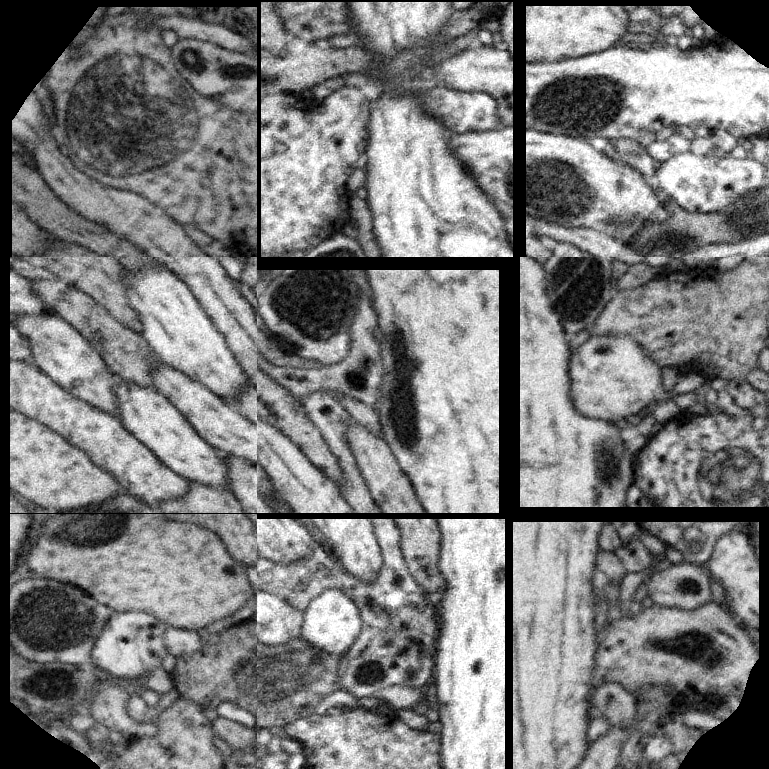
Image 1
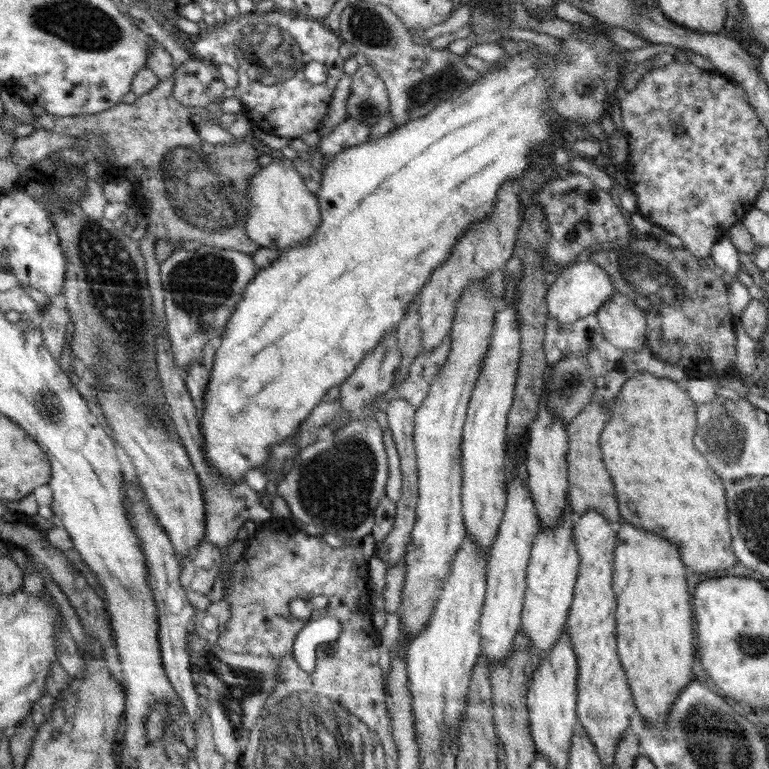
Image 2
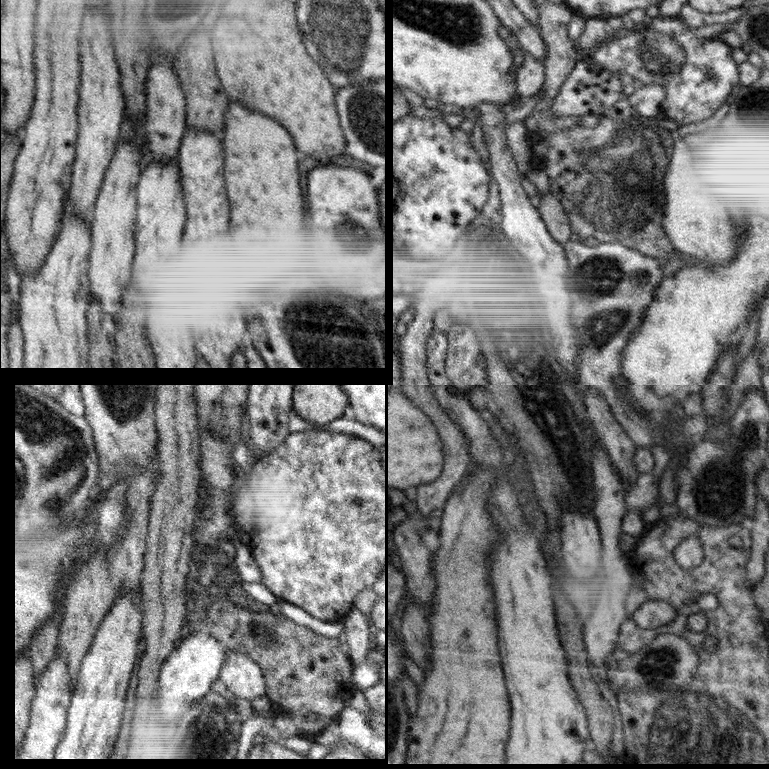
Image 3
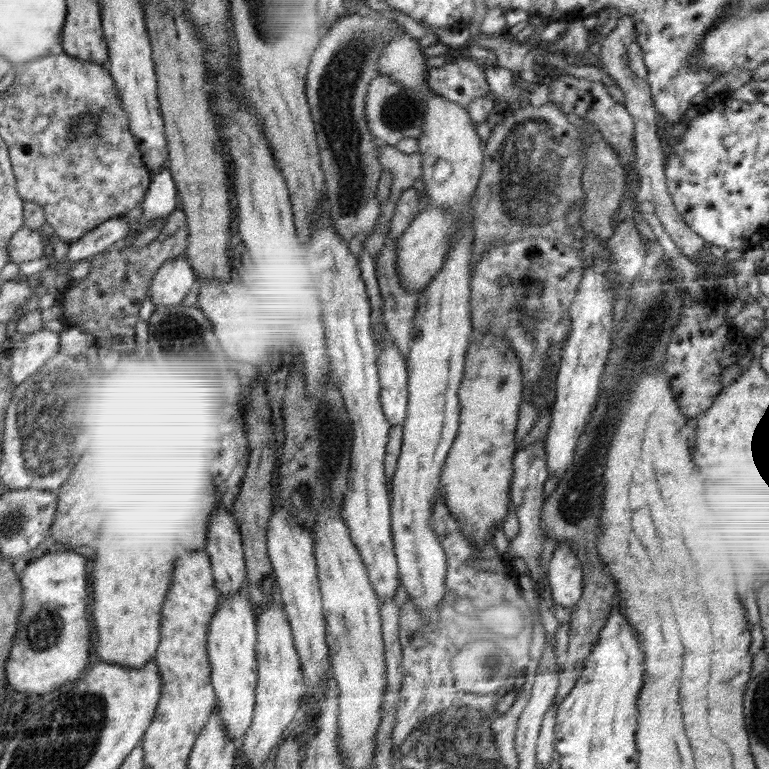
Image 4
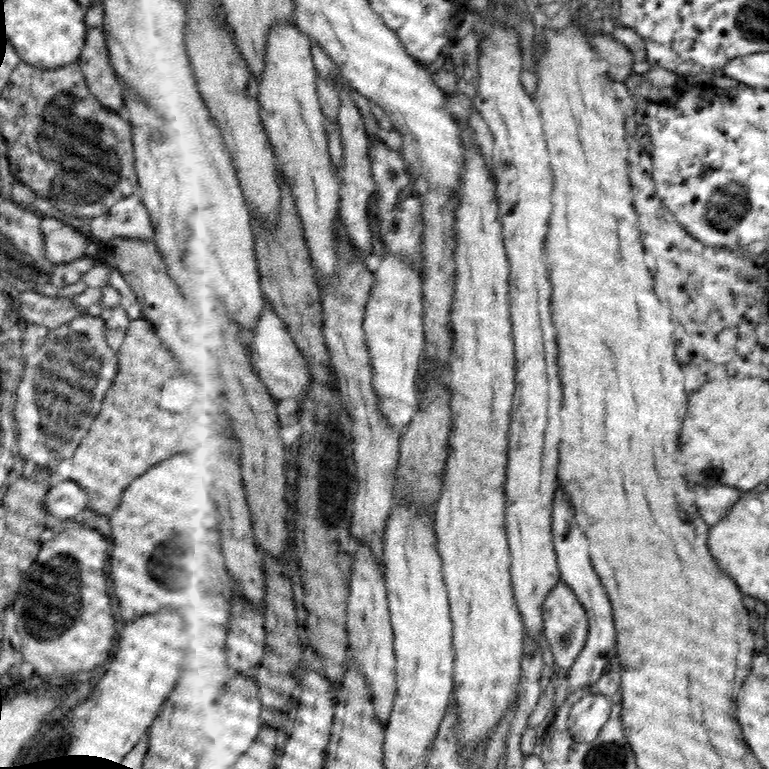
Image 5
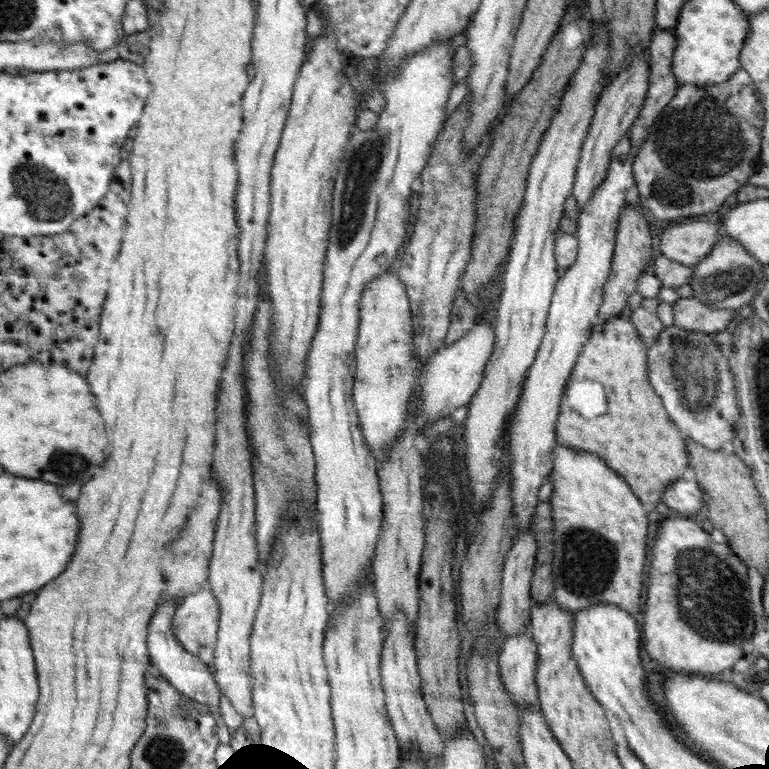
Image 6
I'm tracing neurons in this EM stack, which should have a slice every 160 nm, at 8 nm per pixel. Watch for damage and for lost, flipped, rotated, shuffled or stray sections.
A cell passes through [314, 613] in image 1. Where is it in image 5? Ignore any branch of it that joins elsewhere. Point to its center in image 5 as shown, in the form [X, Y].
[279, 363]

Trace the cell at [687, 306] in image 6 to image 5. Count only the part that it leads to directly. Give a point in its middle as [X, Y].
[49, 312]

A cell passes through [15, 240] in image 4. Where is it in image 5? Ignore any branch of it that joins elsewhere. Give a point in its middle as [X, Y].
[61, 244]

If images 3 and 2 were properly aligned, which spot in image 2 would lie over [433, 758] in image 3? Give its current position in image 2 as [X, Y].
[46, 763]

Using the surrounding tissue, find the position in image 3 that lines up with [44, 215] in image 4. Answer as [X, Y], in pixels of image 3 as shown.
[354, 589]

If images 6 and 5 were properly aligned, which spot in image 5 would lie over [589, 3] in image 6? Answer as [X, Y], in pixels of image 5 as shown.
[178, 10]

